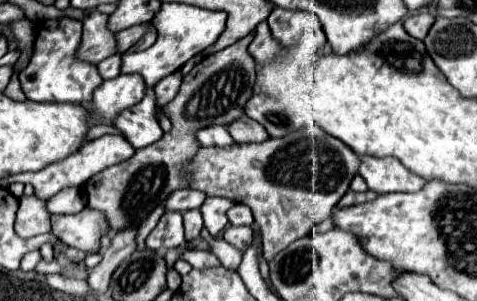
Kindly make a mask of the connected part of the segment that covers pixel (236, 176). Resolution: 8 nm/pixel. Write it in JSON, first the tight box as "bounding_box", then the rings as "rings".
{"bounding_box":[186,131,360,261],"rings":[[[294,131],[262,143],[234,145],[232,149],[202,147],[186,169],[192,173],[190,187],[204,191],[208,197],[226,197],[252,209],[254,223],[262,233],[264,257],[270,261],[280,249],[308,235],[314,225],[332,215],[358,173],[358,165],[360,157],[340,139],[324,133],[318,145],[304,131]]]}

